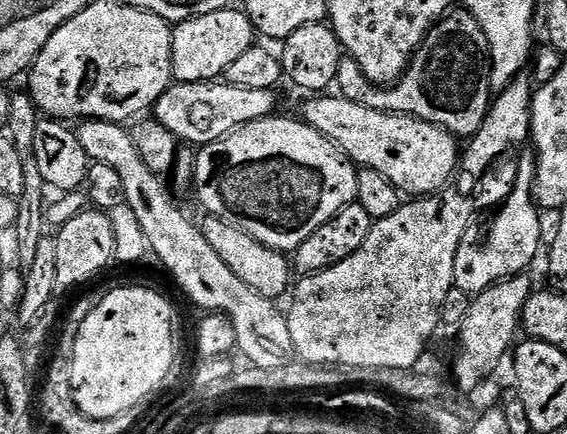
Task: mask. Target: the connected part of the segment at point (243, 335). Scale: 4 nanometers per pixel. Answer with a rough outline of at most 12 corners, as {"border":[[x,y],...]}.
{"border":[[78,123],[125,184],[150,253],[257,368],[296,361],[286,313],[237,280],[171,200],[132,131]]}

